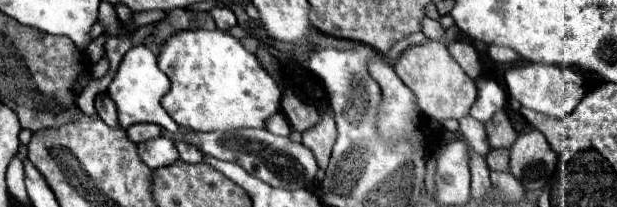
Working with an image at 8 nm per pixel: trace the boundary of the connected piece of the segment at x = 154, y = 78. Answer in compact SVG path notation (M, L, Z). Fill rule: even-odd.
M139 46L131 48L123 56L115 78L111 80L111 86L107 88L109 96L117 104L121 128L129 128L131 124L137 124L137 122L151 122L151 124L165 128L167 132L177 132L179 130L177 122L161 106L161 98L167 94L169 84L171 84L169 78L157 66L157 54L155 52L151 52L149 48L139 48Z

